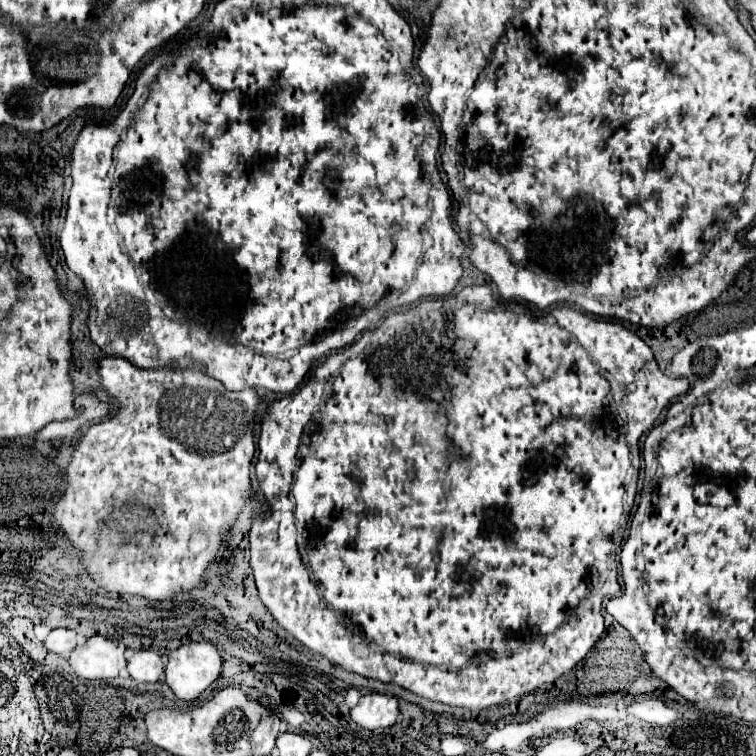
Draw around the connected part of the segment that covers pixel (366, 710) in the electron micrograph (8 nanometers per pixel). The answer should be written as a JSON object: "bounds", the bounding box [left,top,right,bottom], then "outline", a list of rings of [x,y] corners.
{"bounds":[351,692,399,730],"outline":[[[371,692],[365,694],[359,704],[351,710],[351,720],[363,726],[365,730],[383,730],[397,722],[399,708],[397,698],[389,694]]]}

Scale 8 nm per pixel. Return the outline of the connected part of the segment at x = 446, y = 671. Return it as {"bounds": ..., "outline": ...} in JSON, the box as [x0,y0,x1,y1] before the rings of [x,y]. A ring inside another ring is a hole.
{"bounds":[249,286,689,710],"outline":[[[469,286],[469,288],[463,288],[459,294],[453,294],[453,296],[447,296],[447,298],[437,298],[437,300],[423,300],[417,308],[409,308],[405,312],[393,312],[393,314],[389,314],[379,328],[367,330],[361,336],[359,342],[355,342],[353,346],[349,346],[345,350],[340,350],[341,352],[337,351],[329,354],[313,370],[315,376],[311,374],[309,382],[305,382],[297,392],[293,392],[293,394],[289,394],[289,396],[285,396],[281,400],[273,400],[269,404],[269,408],[267,408],[267,414],[261,420],[259,458],[257,458],[257,464],[255,464],[257,482],[259,482],[259,496],[261,496],[261,502],[267,502],[269,512],[267,514],[263,514],[263,512],[253,514],[253,524],[251,524],[251,530],[249,530],[249,544],[251,544],[251,568],[253,568],[253,576],[255,576],[255,584],[257,584],[261,602],[269,608],[269,612],[279,622],[279,626],[283,630],[287,630],[291,636],[295,636],[309,650],[325,656],[327,660],[331,660],[333,664],[339,664],[341,668],[345,668],[349,672],[361,674],[365,678],[377,678],[381,682],[397,684],[397,686],[401,686],[405,690],[411,690],[417,696],[427,698],[427,700],[435,700],[435,702],[443,702],[443,704],[459,706],[459,708],[471,708],[471,710],[475,710],[475,708],[501,706],[503,702],[507,702],[511,698],[517,698],[521,694],[527,694],[531,690],[537,690],[541,684],[553,682],[561,674],[569,672],[579,660],[583,660],[587,656],[587,652],[593,648],[593,644],[601,638],[603,630],[605,630],[605,626],[603,626],[603,614],[601,614],[601,602],[603,602],[603,598],[614,597],[621,592],[617,570],[617,552],[621,548],[621,540],[625,540],[625,526],[621,530],[621,518],[625,516],[625,511],[627,512],[627,518],[629,518],[629,512],[631,512],[634,506],[633,500],[635,500],[635,494],[637,494],[637,470],[640,469],[639,440],[641,434],[647,432],[649,428],[653,428],[655,420],[659,418],[661,410],[671,402],[671,398],[683,396],[689,390],[687,378],[671,378],[671,376],[665,376],[659,370],[657,360],[653,356],[653,350],[635,332],[631,332],[623,324],[615,324],[615,322],[597,324],[597,322],[603,322],[603,320],[595,320],[593,316],[583,314],[583,312],[571,308],[571,306],[569,308],[555,308],[555,310],[551,310],[547,314],[537,314],[531,308],[525,308],[523,304],[505,304],[505,302],[499,304],[499,300],[493,298],[489,286]],[[587,426],[591,428],[591,434],[585,434],[583,432],[583,430],[587,430]],[[629,466],[635,468],[635,477],[630,484],[627,484],[629,482],[627,480]],[[293,503],[295,507],[295,520],[293,520]]]}

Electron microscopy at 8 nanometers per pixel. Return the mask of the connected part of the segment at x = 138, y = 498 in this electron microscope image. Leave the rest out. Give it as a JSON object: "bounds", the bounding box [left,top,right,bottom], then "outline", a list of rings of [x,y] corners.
{"bounds":[53,358,259,607],"outline":[[[101,358],[99,376],[101,376],[101,384],[105,386],[105,390],[119,400],[119,410],[117,410],[117,416],[111,416],[99,424],[93,424],[89,428],[89,432],[83,436],[83,440],[77,446],[73,460],[67,468],[67,490],[65,490],[61,502],[53,508],[53,520],[57,526],[61,526],[69,534],[75,548],[81,550],[79,558],[85,562],[89,574],[93,576],[93,580],[97,582],[99,588],[103,588],[107,592],[115,592],[115,596],[119,592],[119,596],[116,597],[119,599],[133,597],[133,606],[136,606],[138,602],[141,607],[157,607],[158,604],[173,601],[175,596],[181,593],[181,590],[191,590],[195,586],[201,586],[201,574],[203,574],[205,566],[209,562],[217,560],[217,548],[225,540],[225,532],[231,530],[237,514],[245,506],[247,492],[249,492],[249,464],[251,464],[251,458],[255,452],[253,420],[257,414],[259,398],[257,398],[255,390],[251,390],[251,388],[241,390],[241,392],[225,390],[225,386],[219,380],[205,376],[205,372],[201,372],[201,368],[189,368],[185,372],[161,372],[161,370],[153,372],[153,370],[141,370],[125,358]]]}

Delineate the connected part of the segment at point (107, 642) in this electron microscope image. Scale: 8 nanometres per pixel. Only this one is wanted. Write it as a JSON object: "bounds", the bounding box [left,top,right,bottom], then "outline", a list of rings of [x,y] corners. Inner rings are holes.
{"bounds":[69,636,125,680],"outline":[[[91,636],[69,658],[75,674],[85,680],[113,680],[125,668],[125,644],[121,640]]]}

